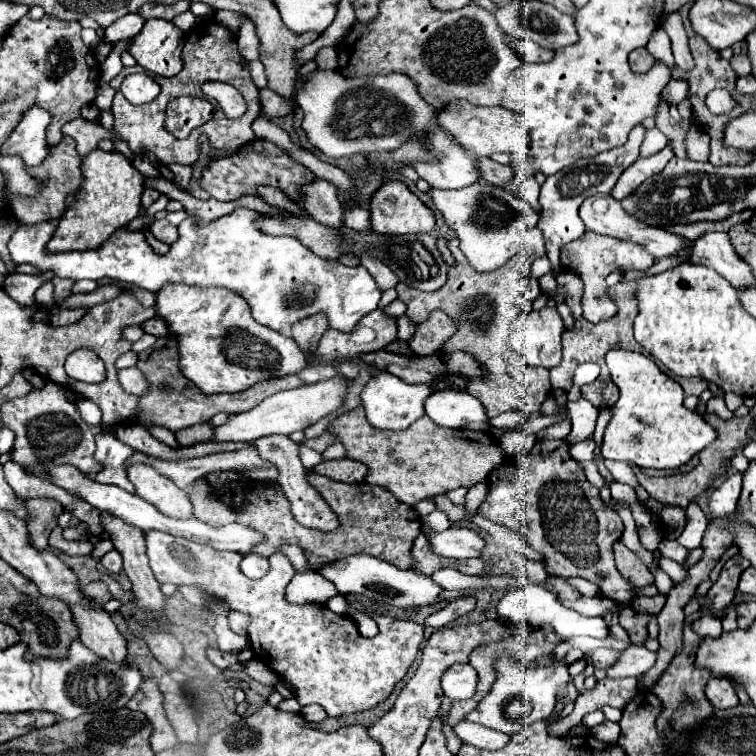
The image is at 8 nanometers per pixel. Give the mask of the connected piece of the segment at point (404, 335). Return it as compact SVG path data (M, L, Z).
M406 314L398 316L396 322L398 322L398 338L400 338L402 342L410 342L410 338L414 336L414 330L416 330L418 324L416 324L414 320L410 320Z

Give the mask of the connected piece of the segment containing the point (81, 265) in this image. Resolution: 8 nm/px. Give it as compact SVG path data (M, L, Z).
M236 208L204 226L198 226L198 216L182 220L180 242L172 244L166 256L154 254L142 232L116 230L102 248L94 252L60 252L46 254L44 246L56 230L54 222L20 226L8 242L10 256L16 264L32 264L42 272L54 270L60 278L72 280L100 280L112 278L124 284L136 284L144 290L156 292L166 282L184 282L190 286L224 286L240 292L252 308L252 316L274 330L284 330L308 316L322 312L328 318L328 328L350 334L354 326L378 308L380 288L364 266L348 268L338 260L324 260L310 252L296 236L270 236L262 232L256 222L260 214L250 208Z

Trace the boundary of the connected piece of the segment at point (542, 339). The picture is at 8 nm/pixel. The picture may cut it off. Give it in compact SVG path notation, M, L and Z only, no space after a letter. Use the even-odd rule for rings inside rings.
M532 310L514 322L510 348L530 366L552 368L562 360L562 334L564 322L556 310Z

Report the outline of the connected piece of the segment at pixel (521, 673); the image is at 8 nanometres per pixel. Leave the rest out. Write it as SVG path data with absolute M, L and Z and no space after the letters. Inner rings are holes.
M500 654L494 662L494 672L496 672L496 682L494 682L492 690L480 700L476 714L468 714L466 720L494 728L494 730L500 730L504 734L518 732L520 728L524 728L530 722L538 722L538 720L548 718L556 708L558 692L562 688L566 688L566 684L570 682L568 664L564 660L552 660L548 666L540 664L540 662L532 662L530 666L522 666L514 654ZM514 696L522 696L526 700L526 704L530 706L528 714L518 718L518 720L512 720L506 714L506 706L512 702Z

